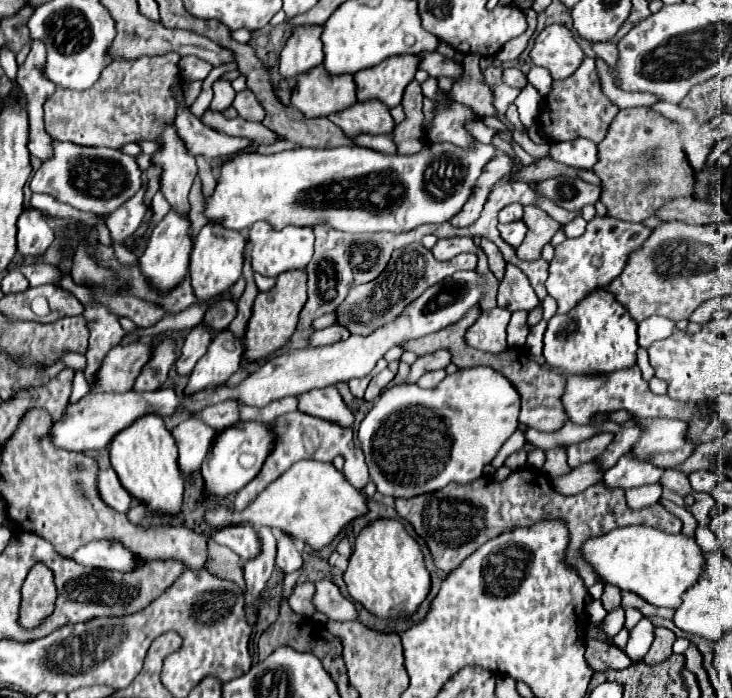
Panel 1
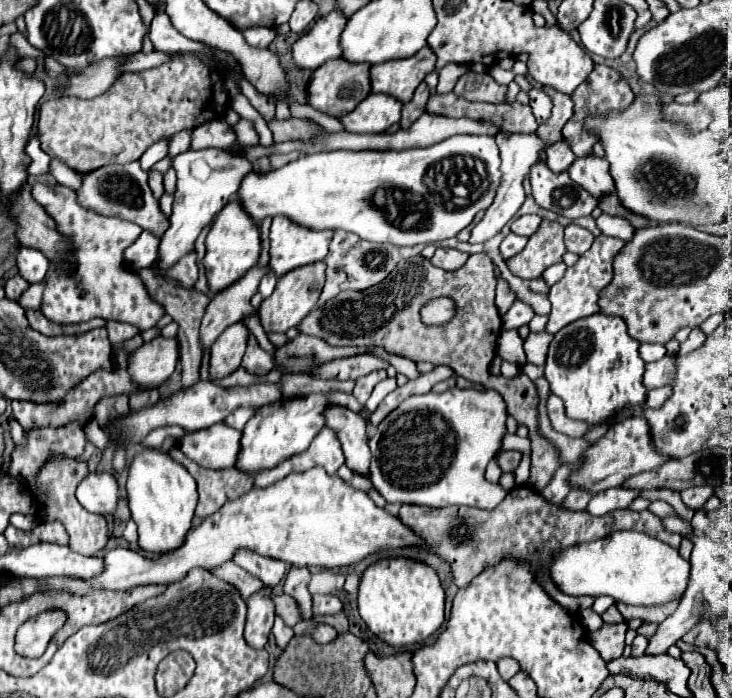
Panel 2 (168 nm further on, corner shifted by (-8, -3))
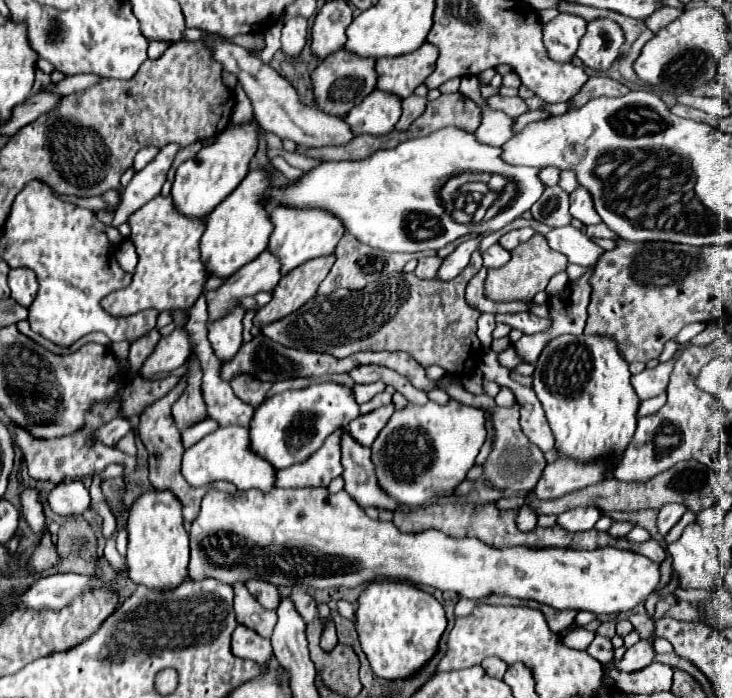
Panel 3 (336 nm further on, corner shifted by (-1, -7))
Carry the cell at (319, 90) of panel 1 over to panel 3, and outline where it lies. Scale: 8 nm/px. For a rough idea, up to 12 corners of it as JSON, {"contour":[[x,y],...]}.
{"contour":[[341,48],[311,74],[315,106],[345,116],[375,90],[373,58]]}

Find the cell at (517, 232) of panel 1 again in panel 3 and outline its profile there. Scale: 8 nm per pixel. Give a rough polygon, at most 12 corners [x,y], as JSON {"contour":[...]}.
{"contour":[[493,244],[483,254],[485,268],[501,268],[511,252]]}

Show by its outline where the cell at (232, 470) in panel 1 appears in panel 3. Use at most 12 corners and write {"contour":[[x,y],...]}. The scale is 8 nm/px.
{"contour":[[341,384],[267,398],[251,450],[277,470],[307,460],[359,416]]}

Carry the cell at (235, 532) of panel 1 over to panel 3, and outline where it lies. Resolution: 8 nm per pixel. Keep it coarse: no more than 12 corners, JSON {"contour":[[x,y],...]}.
{"contour":[[259,580],[245,586],[265,608],[277,608],[277,586]]}

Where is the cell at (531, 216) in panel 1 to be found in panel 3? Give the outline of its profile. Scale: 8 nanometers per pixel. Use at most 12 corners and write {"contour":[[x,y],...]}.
{"contour":[[543,234],[519,244],[503,268],[489,270],[485,294],[533,298],[563,272],[567,256]]}

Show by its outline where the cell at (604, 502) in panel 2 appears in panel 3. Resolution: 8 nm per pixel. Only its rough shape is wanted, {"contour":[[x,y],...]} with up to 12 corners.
{"contour":[[593,506],[573,508],[557,518],[565,530],[591,530],[601,518]]}

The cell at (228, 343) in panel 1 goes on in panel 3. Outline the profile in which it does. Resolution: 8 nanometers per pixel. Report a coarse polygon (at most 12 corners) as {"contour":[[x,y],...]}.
{"contour":[[243,308],[209,324],[209,342],[221,362],[243,344]]}

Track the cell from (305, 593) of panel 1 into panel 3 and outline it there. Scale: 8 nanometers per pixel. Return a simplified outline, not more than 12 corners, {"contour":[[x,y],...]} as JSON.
{"contour":[[235,582],[237,622],[271,638],[277,612]]}

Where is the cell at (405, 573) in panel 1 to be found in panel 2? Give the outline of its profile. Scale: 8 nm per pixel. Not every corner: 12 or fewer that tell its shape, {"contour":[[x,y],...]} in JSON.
{"contour":[[384,558],[358,612],[382,642],[420,644],[444,624],[430,566]]}

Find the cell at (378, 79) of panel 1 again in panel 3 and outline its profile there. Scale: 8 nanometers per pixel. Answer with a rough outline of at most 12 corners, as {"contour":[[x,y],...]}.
{"contour":[[437,48],[379,58],[377,90],[407,98],[435,70]]}

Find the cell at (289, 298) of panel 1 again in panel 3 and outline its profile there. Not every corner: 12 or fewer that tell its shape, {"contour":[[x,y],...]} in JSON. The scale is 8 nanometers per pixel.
{"contour":[[335,256],[313,258],[285,274],[273,300],[253,318],[257,328],[311,300]]}

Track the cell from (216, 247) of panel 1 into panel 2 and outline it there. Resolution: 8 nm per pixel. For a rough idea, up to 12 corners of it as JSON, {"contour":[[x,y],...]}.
{"contour":[[230,200],[206,236],[216,294],[260,258],[260,228]]}

